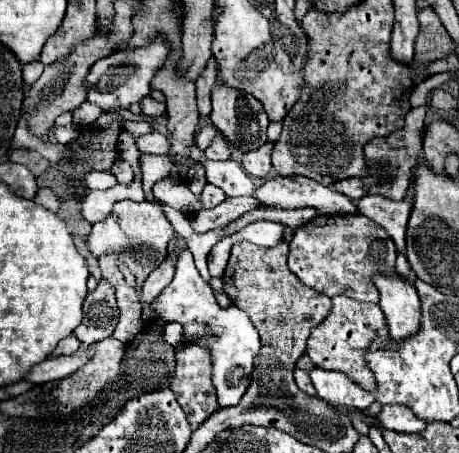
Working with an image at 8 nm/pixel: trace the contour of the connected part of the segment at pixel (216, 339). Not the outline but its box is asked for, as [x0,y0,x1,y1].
[143,249,261,407]

